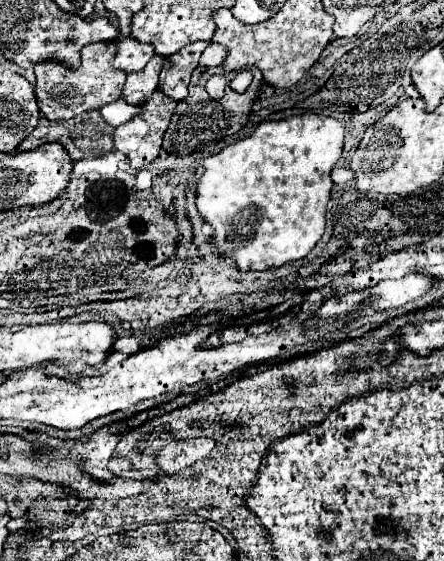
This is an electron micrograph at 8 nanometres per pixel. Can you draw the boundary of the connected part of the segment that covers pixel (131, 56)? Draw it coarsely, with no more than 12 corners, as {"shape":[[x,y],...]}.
{"shape":[[118,37],[114,67],[140,71],[154,55],[154,45]]}

